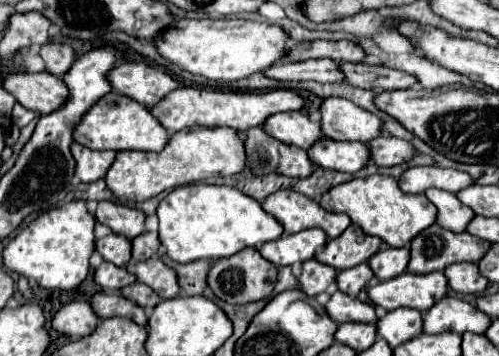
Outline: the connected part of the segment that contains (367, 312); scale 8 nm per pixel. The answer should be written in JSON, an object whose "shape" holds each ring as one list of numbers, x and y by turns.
{"shape":[[333,292,329,302,323,306,327,316,333,322,375,322,375,310,371,304,365,304,357,298,351,298,343,292]]}

